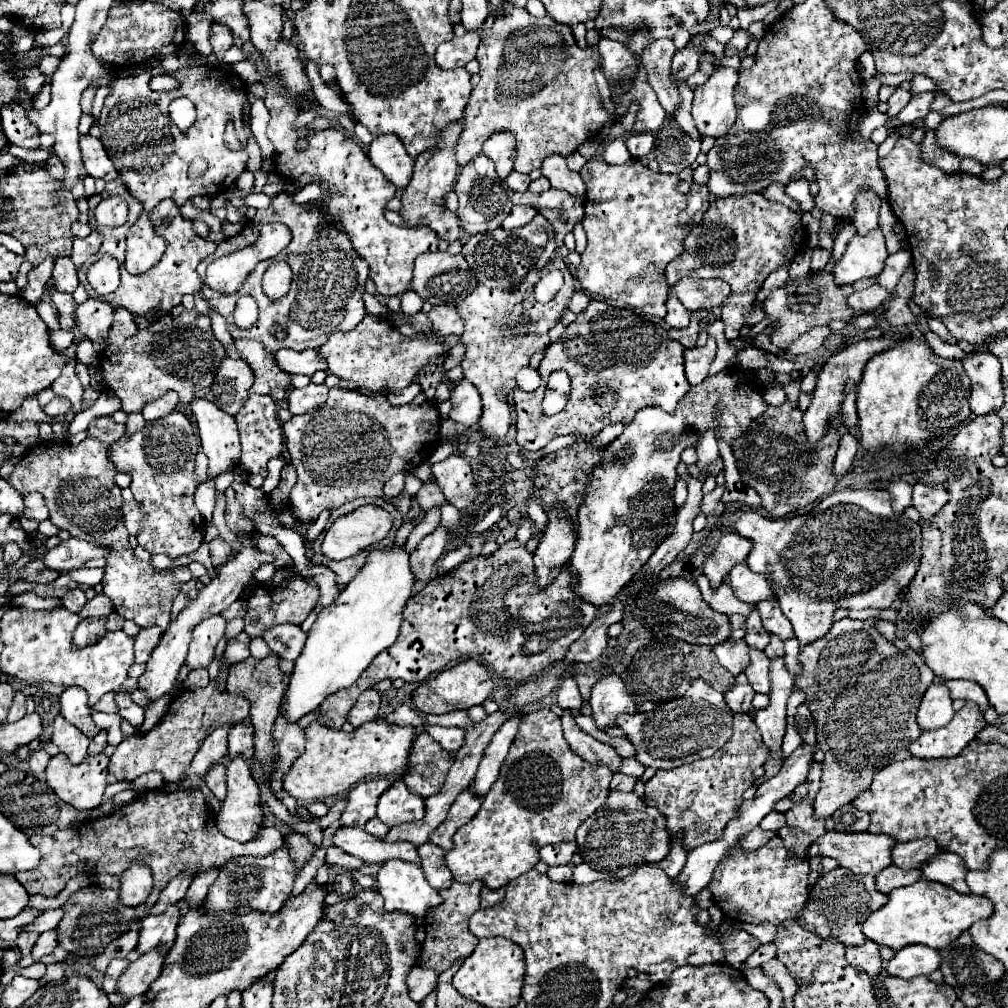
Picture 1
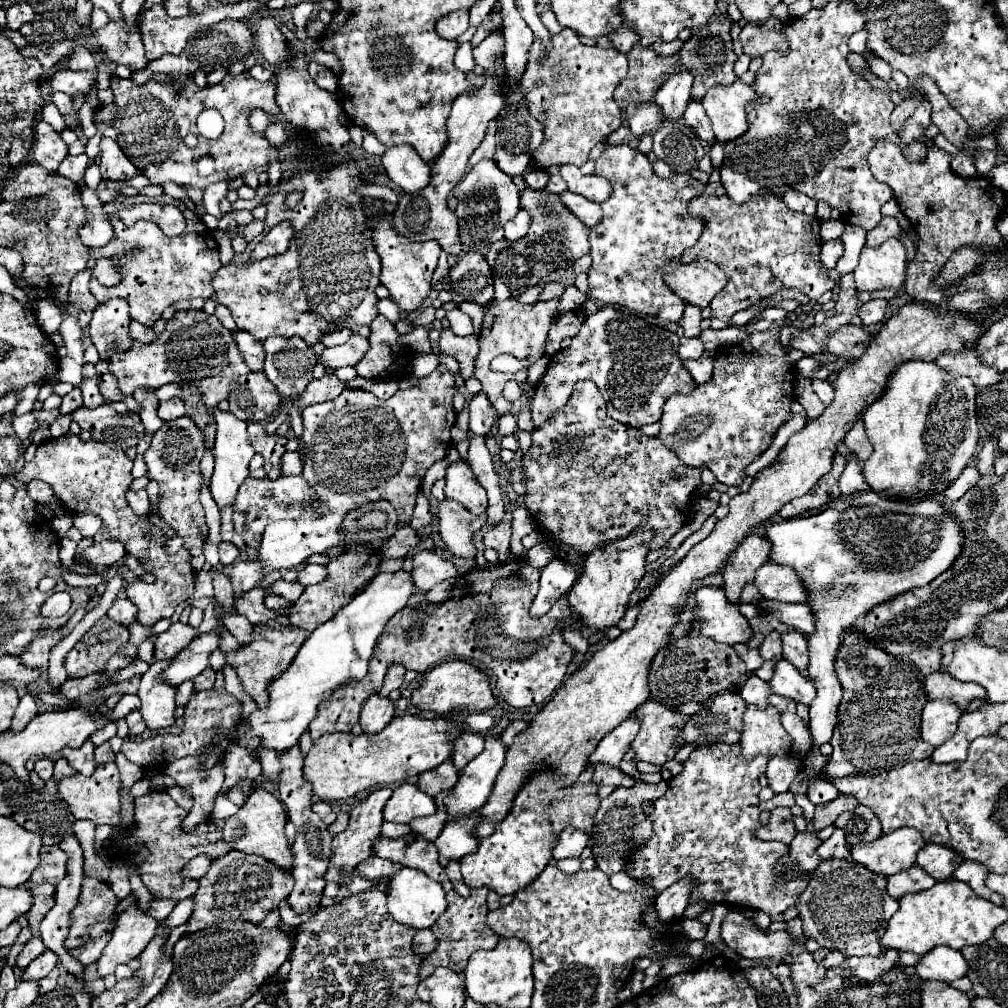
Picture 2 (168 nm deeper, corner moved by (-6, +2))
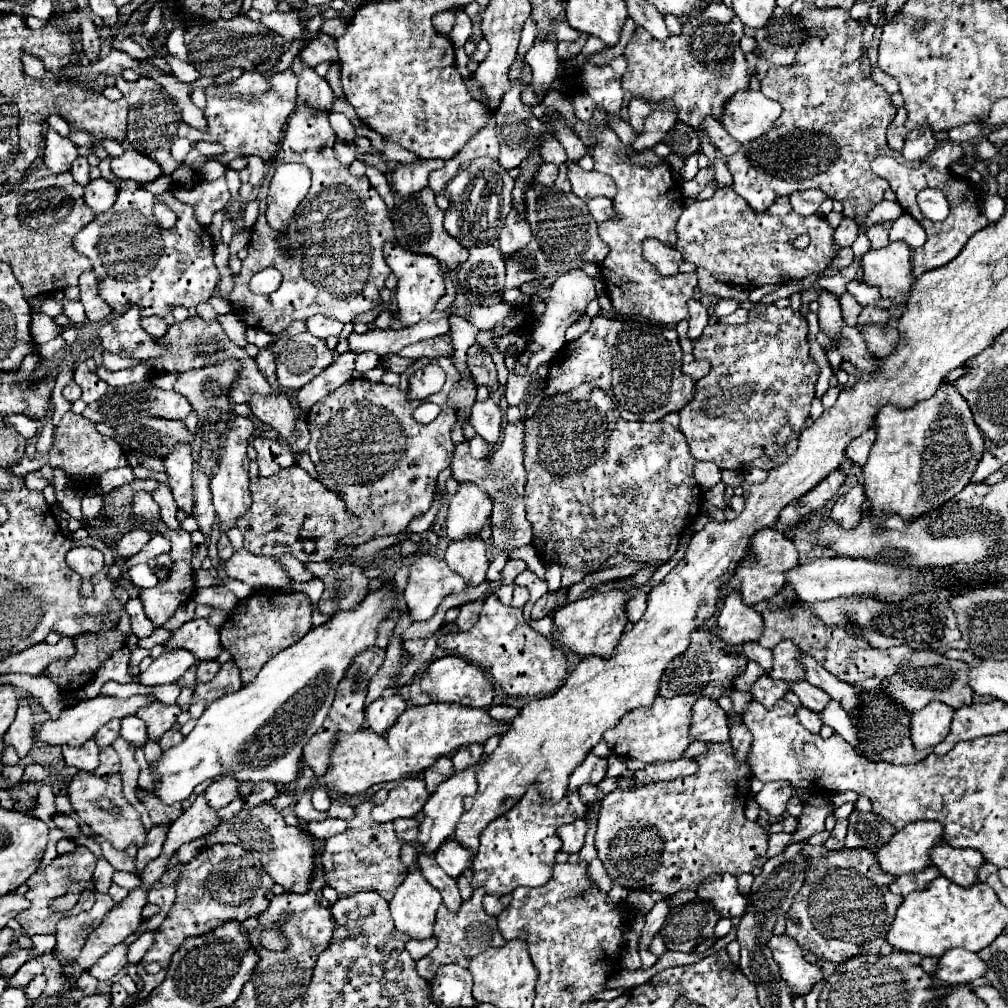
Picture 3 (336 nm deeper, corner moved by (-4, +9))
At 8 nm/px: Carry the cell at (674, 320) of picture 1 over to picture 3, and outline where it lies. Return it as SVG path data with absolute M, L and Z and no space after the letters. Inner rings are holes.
M688 300L688 310L690 310L688 338L696 340L702 334L702 330L706 328L706 324L708 324L708 312L702 306L702 302L698 302L698 300Z

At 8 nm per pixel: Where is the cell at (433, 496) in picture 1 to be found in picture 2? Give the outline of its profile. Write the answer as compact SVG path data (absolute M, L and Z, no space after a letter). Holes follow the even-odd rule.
M444 499L442 503L438 503L438 521L440 521L440 537L446 545L446 549L454 555L454 557L476 557L476 547L474 547L474 533L484 525L484 517L476 517L472 513L468 513L466 509L460 507L460 503L454 503L454 501L448 501Z

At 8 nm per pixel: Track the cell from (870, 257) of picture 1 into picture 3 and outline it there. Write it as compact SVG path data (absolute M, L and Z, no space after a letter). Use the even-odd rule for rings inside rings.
M890 242L880 250L870 250L868 254L862 256L862 280L870 286L876 286L882 298L892 298L894 304L906 304L908 292L914 284L910 258L912 258L912 252L906 242Z

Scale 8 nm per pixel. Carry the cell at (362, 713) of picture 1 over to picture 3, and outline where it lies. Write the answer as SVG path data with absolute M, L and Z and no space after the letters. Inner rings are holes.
M396 694L392 698L374 700L372 704L366 706L364 714L370 730L374 730L376 734L384 734L404 710L406 710L406 702Z

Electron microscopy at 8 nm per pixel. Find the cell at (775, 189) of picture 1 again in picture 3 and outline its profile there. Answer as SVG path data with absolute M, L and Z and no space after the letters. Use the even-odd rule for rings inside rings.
M804 190L804 192L794 192L790 196L790 204L798 214L810 216L818 210L818 206L824 198L826 198L826 194L820 190Z

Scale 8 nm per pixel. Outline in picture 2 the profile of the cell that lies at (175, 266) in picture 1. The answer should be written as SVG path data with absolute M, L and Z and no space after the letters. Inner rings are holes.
M162 195L162 197L118 197L116 201L110 203L108 211L114 213L112 217L112 225L114 225L114 237L110 243L106 243L104 247L98 249L90 249L90 259L88 259L88 267L92 269L96 265L98 259L110 259L118 273L120 273L120 283L114 287L104 287L100 283L90 283L90 291L92 295L104 303L112 297L124 297L130 303L130 315L134 321L142 323L142 325L154 325L166 307L170 307L172 303L180 301L180 299L194 299L194 297L204 297L210 299L214 297L214 289L212 289L212 277L218 273L220 269L220 253L214 245L212 233L208 227L204 227L198 219L198 215L194 215L192 211L184 211L186 217L186 231L180 237L166 237L162 233L162 229L152 223L152 221L136 221L132 227L126 227L118 217L116 211L118 207L126 205L132 207L136 203L174 203L172 197Z

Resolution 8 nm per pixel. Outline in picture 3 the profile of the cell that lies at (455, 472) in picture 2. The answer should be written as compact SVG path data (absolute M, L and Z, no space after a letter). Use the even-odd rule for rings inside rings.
M460 484L458 492L448 502L446 534L450 540L474 536L488 522L492 512L490 496L476 488L476 484Z

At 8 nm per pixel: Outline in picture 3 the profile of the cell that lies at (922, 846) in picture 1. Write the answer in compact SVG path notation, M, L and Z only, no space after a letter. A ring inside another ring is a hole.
M936 844L930 850L932 864L940 870L942 876L956 882L958 886L970 886L976 882L976 870L984 864L980 852L972 848L954 848L948 844Z

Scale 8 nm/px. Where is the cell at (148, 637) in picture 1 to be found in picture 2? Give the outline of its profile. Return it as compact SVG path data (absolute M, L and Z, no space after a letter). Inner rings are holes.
M174 623L166 633L158 635L156 641L156 651L154 657L156 659L172 659L180 649L184 649L192 639L196 639L200 633L184 623Z

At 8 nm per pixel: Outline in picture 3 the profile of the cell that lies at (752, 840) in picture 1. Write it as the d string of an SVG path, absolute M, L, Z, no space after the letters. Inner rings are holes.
M784 816L784 818L780 818L778 822L770 824L768 832L770 832L770 834L774 834L774 832L794 832L796 828L798 828L798 820L796 820L794 816Z

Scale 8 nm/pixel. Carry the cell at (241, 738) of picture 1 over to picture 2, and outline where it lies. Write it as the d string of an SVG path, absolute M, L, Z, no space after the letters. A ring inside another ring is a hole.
M234 747L234 751L230 751L230 755L226 755L226 759L224 759L224 775L226 775L224 785L222 785L224 795L230 789L234 789L242 779L264 783L260 761L250 759L250 751L246 751L244 747Z

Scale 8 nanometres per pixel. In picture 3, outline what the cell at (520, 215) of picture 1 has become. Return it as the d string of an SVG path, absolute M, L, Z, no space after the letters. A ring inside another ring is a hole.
M512 210L506 216L506 222L504 222L500 238L498 238L500 240L500 250L504 252L504 256L510 256L516 250L524 248L530 242L530 238L532 238L532 234L530 234L528 222L516 210Z

